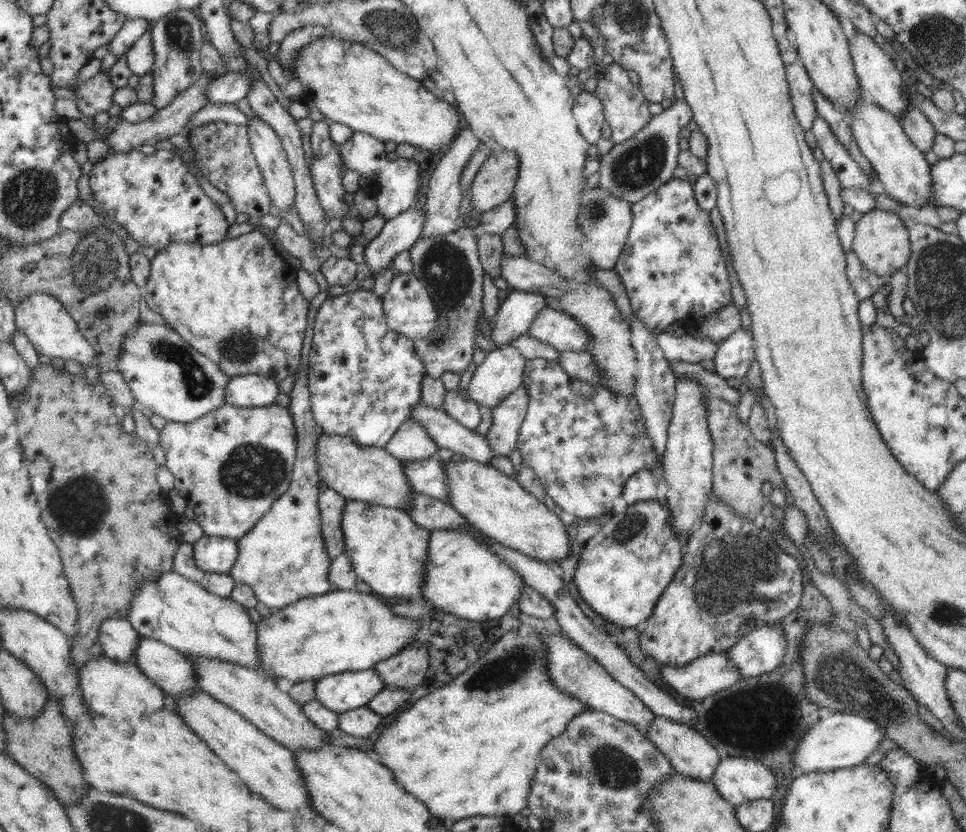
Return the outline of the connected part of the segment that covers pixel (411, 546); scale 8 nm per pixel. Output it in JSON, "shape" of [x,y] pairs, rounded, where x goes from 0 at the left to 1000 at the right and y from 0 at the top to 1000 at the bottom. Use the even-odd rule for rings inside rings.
{"shape":[[[359,601],[353,636],[357,665],[364,673],[370,695],[395,720],[412,716],[437,719],[446,638],[434,632],[420,614],[371,601]]]}

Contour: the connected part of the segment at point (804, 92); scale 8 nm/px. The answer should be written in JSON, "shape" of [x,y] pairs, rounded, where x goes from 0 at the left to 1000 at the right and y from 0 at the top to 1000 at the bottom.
{"shape":[[[828,73],[813,81],[822,137],[830,154],[839,156],[846,141],[845,124],[843,124],[844,105]]]}

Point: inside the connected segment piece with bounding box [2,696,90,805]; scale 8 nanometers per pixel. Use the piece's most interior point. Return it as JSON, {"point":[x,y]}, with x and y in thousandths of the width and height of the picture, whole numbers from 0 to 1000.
{"point":[43,895]}

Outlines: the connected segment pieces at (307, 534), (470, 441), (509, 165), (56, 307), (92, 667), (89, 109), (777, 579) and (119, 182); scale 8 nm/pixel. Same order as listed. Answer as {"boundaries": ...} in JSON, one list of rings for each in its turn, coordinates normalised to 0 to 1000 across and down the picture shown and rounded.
{"boundaries":[[[[306,445],[298,494],[306,513],[306,553],[298,588],[283,606],[265,631],[246,649],[247,668],[236,691],[257,702],[271,724],[282,733],[297,730],[315,719],[337,714],[344,709],[340,686],[346,673],[340,667],[333,643],[330,611],[331,571],[327,556],[327,531],[332,514],[324,504],[318,445]]],[[[435,483],[433,488],[429,488],[424,501],[441,513],[443,523],[455,541],[462,538],[468,541],[472,549],[480,548],[481,552],[503,559],[507,559],[507,553],[513,550],[503,523],[476,510],[458,493]]],[[[512,180],[497,201],[487,222],[489,249],[501,255],[528,239],[538,207],[537,196],[532,183]]],[[[43,351],[25,357],[25,361],[16,370],[14,385],[17,394],[21,394],[27,406],[31,407],[31,412],[39,425],[48,425],[61,436],[77,433],[86,442],[98,436],[99,425],[93,411],[85,404],[79,386],[60,359]]],[[[108,787],[82,803],[85,840],[93,856],[112,862],[143,863],[170,851],[172,832],[145,806],[139,797],[116,793]]],[[[104,85],[90,99],[82,101],[78,111],[80,130],[92,144],[101,135],[111,135],[117,126],[116,118],[120,111],[121,106],[116,101],[114,87]]],[[[735,593],[734,599],[729,611],[728,620],[724,630],[713,639],[713,648],[708,659],[707,675],[704,684],[701,685],[700,691],[697,692],[696,700],[685,712],[685,716],[680,721],[679,728],[675,733],[675,738],[670,743],[668,750],[664,752],[664,762],[661,775],[667,786],[675,788],[682,797],[686,799],[709,799],[715,797],[717,793],[724,792],[726,788],[731,788],[735,785],[752,782],[762,772],[766,770],[773,761],[778,757],[787,755],[791,751],[804,750],[812,740],[816,740],[821,733],[828,728],[831,716],[831,703],[835,700],[834,690],[831,686],[830,675],[817,668],[810,661],[810,657],[803,653],[801,642],[798,642],[794,636],[785,635],[780,625],[765,620],[758,608],[751,606],[748,601],[744,601],[742,596]]],[[[144,180],[134,183],[113,183],[102,197],[95,201],[92,209],[95,238],[101,250],[122,267],[145,298],[157,296],[163,302],[179,291],[193,293],[226,293],[236,287],[238,269],[226,244],[219,242],[207,225],[198,202],[180,181],[160,180],[156,188]]]]}

